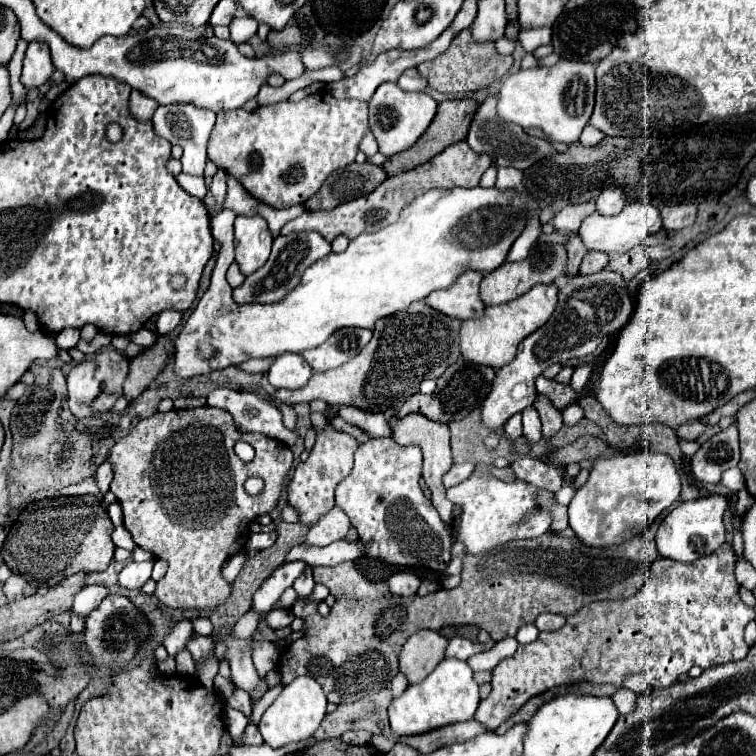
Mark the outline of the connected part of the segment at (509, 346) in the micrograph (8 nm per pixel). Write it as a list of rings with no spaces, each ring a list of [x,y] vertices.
[[[555,283],[535,285],[529,293],[525,293],[523,297],[517,297],[515,301],[509,301],[497,307],[485,307],[485,315],[481,319],[463,321],[461,325],[459,345],[461,345],[463,359],[467,363],[501,369],[503,365],[513,361],[517,345],[549,321],[555,307],[557,307],[557,285]]]

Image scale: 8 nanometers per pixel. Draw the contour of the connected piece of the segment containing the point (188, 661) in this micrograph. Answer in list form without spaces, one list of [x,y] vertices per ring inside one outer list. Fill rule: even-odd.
[[[189,651],[179,653],[179,657],[177,657],[177,673],[179,675],[191,675],[191,673],[195,673],[195,663],[193,663]]]

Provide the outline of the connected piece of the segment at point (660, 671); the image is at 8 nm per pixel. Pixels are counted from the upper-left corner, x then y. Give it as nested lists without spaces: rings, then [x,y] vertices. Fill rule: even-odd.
[[[721,545],[709,557],[697,559],[693,563],[657,559],[649,569],[647,583],[633,597],[585,605],[575,615],[567,617],[561,629],[539,633],[537,641],[529,645],[519,645],[515,655],[503,659],[493,669],[491,695],[479,703],[475,719],[487,725],[487,729],[495,731],[515,711],[519,711],[525,701],[543,693],[545,689],[583,681],[593,685],[615,685],[617,689],[621,689],[627,675],[647,671],[655,671],[655,679],[661,679],[661,687],[669,687],[677,681],[681,673],[687,673],[693,665],[709,669],[711,665],[743,659],[749,651],[749,645],[743,639],[743,629],[755,617],[755,609],[747,607],[739,597],[739,583],[735,581],[733,573],[735,563],[737,557],[727,545]]]

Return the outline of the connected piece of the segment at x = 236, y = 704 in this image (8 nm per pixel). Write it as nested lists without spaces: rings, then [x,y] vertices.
[[[237,689],[237,691],[233,693],[233,697],[227,699],[227,703],[229,703],[233,709],[241,711],[243,715],[247,715],[247,717],[251,715],[251,697],[249,697],[245,691]]]

